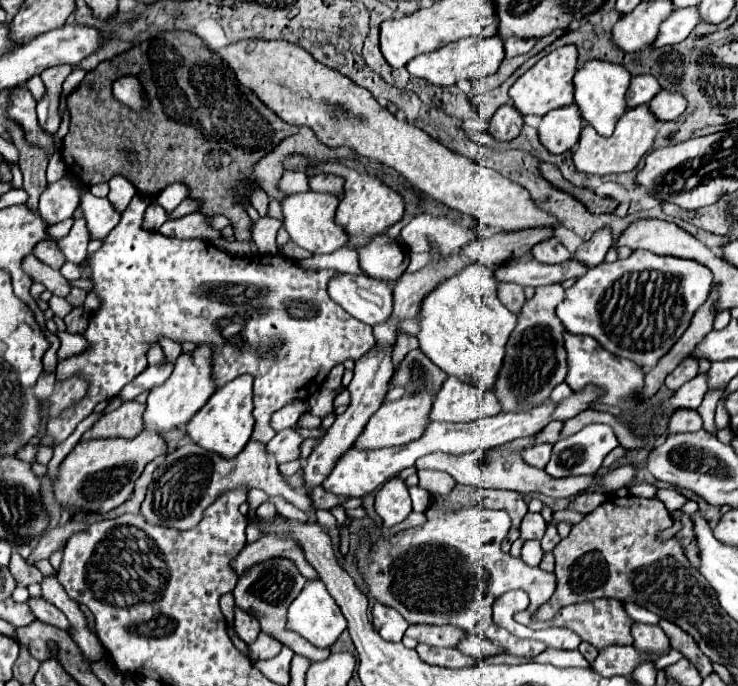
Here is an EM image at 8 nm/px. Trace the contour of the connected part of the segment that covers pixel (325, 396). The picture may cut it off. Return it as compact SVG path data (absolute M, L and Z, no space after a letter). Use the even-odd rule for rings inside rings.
M320 388L318 392L314 392L314 396L308 398L310 412L312 412L314 416L320 416L320 418L326 416L326 414L330 414L330 412L334 410L332 400L334 400L336 392L338 392L338 390L326 390L326 388Z

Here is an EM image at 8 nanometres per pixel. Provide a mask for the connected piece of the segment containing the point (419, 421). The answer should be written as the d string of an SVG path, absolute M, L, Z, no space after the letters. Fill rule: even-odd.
M420 392L420 394L406 394L396 402L384 402L380 410L368 420L366 428L362 430L362 436L354 442L354 448L388 448L388 446L402 446L412 440L416 440L422 434L422 428L428 422L428 414L432 408L432 394Z

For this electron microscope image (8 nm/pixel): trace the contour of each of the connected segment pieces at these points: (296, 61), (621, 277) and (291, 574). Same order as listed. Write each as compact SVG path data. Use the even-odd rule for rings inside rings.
M248 38L248 40L240 40L234 44L228 44L224 48L212 50L212 54L218 54L218 58L222 58L234 72L236 78L242 86L250 88L256 96L260 96L264 100L264 104L278 114L284 122L288 124L296 124L296 126L310 126L314 130L314 134L320 138L320 142L324 142L330 148L350 148L360 156L366 156L370 160L376 160L396 172L400 172L400 176L404 176L404 180L418 188L420 192L424 192L426 196L434 198L436 202L442 202L444 206L470 214L474 216L482 230L483 235L491 236L496 232L508 232L516 230L524 230L524 228L534 228L534 226L560 226L558 220L550 214L546 214L544 210L540 210L534 200L530 200L530 194L524 192L524 188L520 184L510 182L508 178L504 178L502 174L498 174L492 168L484 168L480 164L474 164L474 160L466 158L466 156L458 156L456 152L450 152L450 148L446 148L444 144L438 144L438 140L434 140L432 136L426 136L426 132L422 132L420 128L400 122L394 118L394 114L390 114L384 106L380 106L374 96L370 92L366 92L366 88L354 84L350 78L342 76L340 72L322 66L320 62L316 62L304 48L298 48L296 44L290 44L286 40L258 40L258 38ZM332 104L342 104L350 114L358 114L364 118L364 122L356 122L352 120L352 116L348 118L340 118L334 120L330 118L330 108Z
M634 250L626 260L612 264L602 262L598 268L590 268L572 288L566 290L566 298L558 304L556 314L572 334L588 334L600 342L608 352L628 358L638 366L650 370L670 348L678 342L684 330L690 326L694 312L706 302L712 288L712 272L696 260L680 260L676 256L658 256L648 250Z
M276 558L276 560L264 560L262 564L254 564L254 568L248 568L240 576L240 580L238 580L232 594L236 598L236 606L240 606L242 610L254 614L260 620L262 632L266 632L266 634L274 636L276 640L280 640L282 644L290 646L296 654L308 656L312 662L318 662L318 660L324 660L324 658L330 656L330 648L316 648L314 644L310 644L308 640L302 640L302 636L298 636L296 632L290 632L286 628L288 606L300 594L304 584L306 584L306 578L298 572L298 568L292 560Z

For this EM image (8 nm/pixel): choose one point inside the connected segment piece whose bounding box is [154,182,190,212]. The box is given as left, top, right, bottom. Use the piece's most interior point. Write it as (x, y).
(171, 196)

